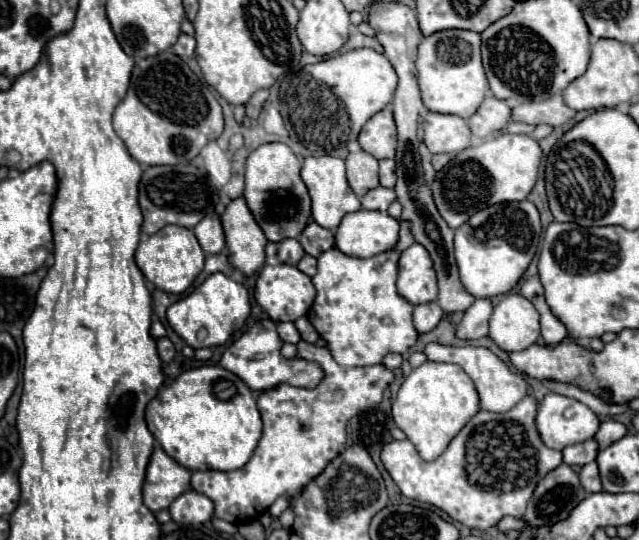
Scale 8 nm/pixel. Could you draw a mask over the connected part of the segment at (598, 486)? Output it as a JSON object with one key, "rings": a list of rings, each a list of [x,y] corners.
{"rings":[[[596,462],[586,464],[580,470],[580,478],[582,478],[582,486],[586,486],[586,492],[602,492],[602,482],[600,482],[600,472]]]}

